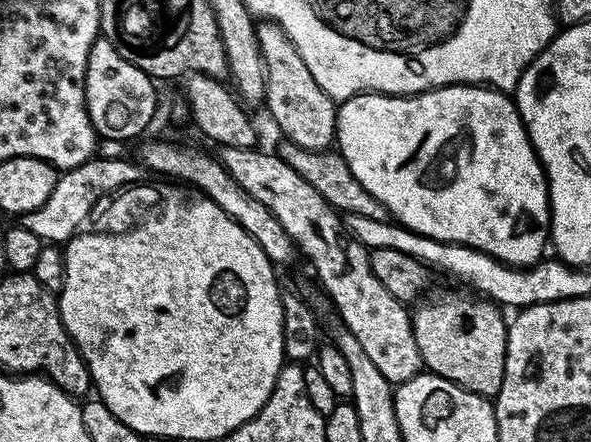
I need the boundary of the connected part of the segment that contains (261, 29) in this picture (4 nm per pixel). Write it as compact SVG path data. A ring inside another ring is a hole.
M260 21L255 24L258 49L264 66L265 89L263 106L268 106L276 127L289 143L311 151L326 151L333 146L336 138L337 100L329 97L314 81L314 73L306 69L302 53L280 28L279 23Z

